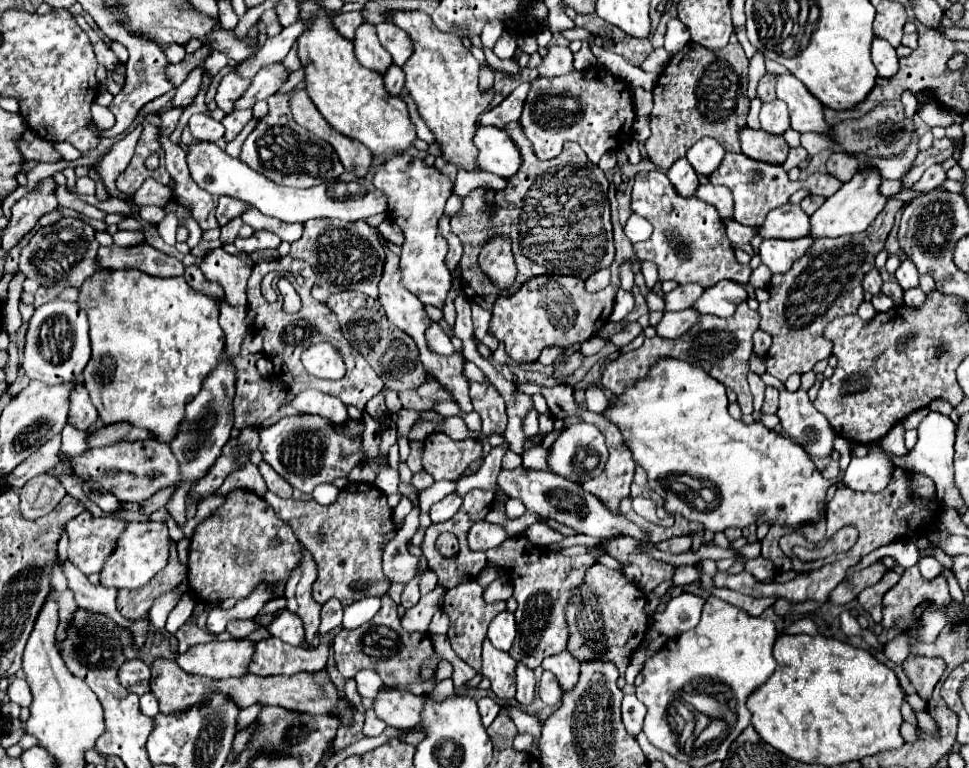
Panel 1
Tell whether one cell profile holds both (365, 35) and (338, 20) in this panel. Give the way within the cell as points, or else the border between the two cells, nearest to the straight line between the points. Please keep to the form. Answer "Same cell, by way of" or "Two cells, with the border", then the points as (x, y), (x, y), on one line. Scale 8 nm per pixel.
Two cells, with the border (352, 41), (355, 36), (356, 28), (359, 28), (359, 25), (363, 24), (365, 21)

